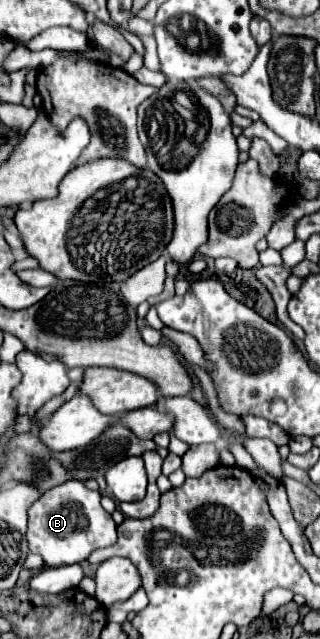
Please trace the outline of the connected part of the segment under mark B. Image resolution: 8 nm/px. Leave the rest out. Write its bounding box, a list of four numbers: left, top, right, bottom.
[27,480,117,568]

